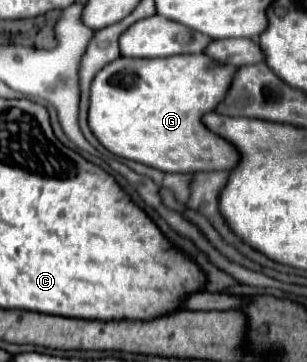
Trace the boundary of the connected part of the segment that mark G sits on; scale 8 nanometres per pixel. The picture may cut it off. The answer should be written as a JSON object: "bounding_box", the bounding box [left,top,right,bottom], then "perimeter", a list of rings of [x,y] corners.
{"bounding_box":[89,54,239,172],"perimeter":[[[179,54],[167,58],[117,58],[107,64],[91,84],[91,106],[89,106],[89,126],[101,144],[127,160],[141,162],[145,166],[163,172],[209,172],[227,170],[231,172],[239,164],[239,150],[219,134],[211,132],[203,124],[203,116],[213,112],[227,96],[237,68],[217,64],[207,54]]]}

